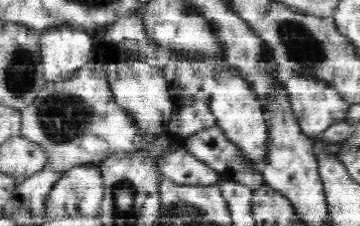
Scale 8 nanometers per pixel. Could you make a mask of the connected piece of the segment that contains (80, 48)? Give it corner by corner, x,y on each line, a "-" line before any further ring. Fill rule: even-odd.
68,27
41,34
40,58
46,81
66,80
96,53
95,34

